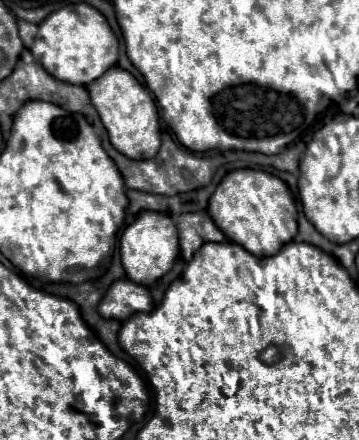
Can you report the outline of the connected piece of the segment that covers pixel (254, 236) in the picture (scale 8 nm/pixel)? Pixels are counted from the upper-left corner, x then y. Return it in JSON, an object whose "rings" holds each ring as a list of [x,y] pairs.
{"rings":[[[234,170],[224,176],[210,196],[208,214],[216,226],[236,244],[254,256],[272,256],[298,232],[298,212],[288,186],[264,170]]]}

